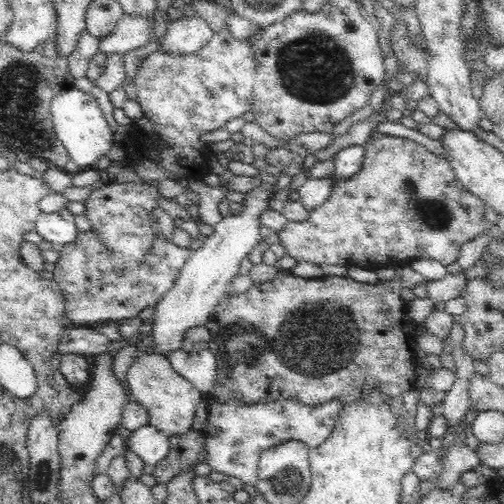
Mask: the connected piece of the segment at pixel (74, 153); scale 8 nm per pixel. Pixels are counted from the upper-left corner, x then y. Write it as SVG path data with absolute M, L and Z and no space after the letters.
M71 87L52 98L49 109L53 116L57 137L80 170L91 168L102 156L108 154L114 144L113 133L108 122L102 116L102 111L100 111L95 98L90 93Z

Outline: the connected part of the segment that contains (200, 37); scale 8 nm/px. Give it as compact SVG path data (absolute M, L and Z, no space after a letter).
M196 14L196 16L180 16L167 26L162 47L170 52L186 54L200 50L213 36L214 30L210 24Z

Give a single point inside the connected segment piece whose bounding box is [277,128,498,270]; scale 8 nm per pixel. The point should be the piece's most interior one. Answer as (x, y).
(405, 203)

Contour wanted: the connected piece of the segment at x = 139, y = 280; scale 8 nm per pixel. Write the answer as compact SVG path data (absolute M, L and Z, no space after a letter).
M78 233L74 242L59 249L53 280L63 290L65 311L62 316L64 330L92 327L99 321L118 321L138 316L146 307L156 307L173 287L186 261L190 260L194 246L178 247L163 238L155 242L144 264L118 277L112 273L108 255L98 238L92 233Z

